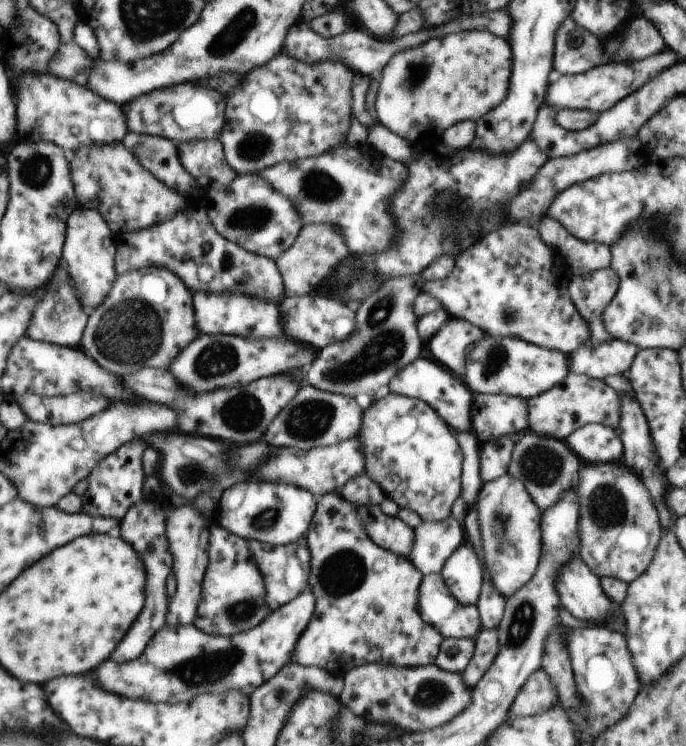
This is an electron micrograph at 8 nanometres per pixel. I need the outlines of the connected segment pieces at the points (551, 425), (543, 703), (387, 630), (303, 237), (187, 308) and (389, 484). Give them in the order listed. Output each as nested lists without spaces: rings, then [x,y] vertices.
[[[570,373],[560,384],[554,386],[554,388],[534,398],[527,399],[529,430],[539,435],[561,441],[564,441],[572,432],[588,423],[604,424],[608,428],[618,430],[618,424],[620,424],[620,400],[618,398],[620,398],[620,393],[611,386],[608,386],[604,380],[590,378],[584,376],[584,374]]]
[[[540,669],[537,674],[528,677],[526,684],[512,702],[508,717],[511,720],[516,716],[530,717],[541,712],[548,712],[550,708],[558,706],[559,702],[558,690],[552,678],[544,672],[544,669]]]
[[[328,492],[320,496],[320,499],[317,500],[315,514],[304,536],[308,550],[310,550],[309,590],[313,592],[316,598],[315,612],[310,622],[308,622],[306,630],[304,630],[302,636],[300,636],[298,642],[296,642],[296,648],[294,648],[294,652],[292,652],[292,662],[297,662],[300,666],[317,666],[326,669],[333,675],[336,674],[336,676],[341,677],[343,677],[352,666],[360,666],[360,664],[364,664],[364,662],[370,662],[370,664],[374,662],[376,665],[380,665],[380,662],[390,662],[392,666],[404,666],[404,668],[434,665],[440,652],[440,645],[444,642],[445,638],[442,638],[442,635],[436,630],[436,627],[424,622],[424,619],[420,618],[420,614],[418,614],[418,590],[420,590],[420,584],[422,584],[423,574],[408,558],[396,556],[396,554],[392,554],[389,550],[372,542],[372,539],[366,534],[364,526],[362,526],[360,516],[356,512],[356,505],[343,499],[338,492]]]
[[[306,224],[296,237],[296,242],[275,261],[284,282],[284,295],[306,296],[317,291],[321,281],[350,254],[338,228],[332,224]]]
[[[142,268],[142,270],[125,271],[115,279],[110,292],[98,308],[88,309],[88,322],[82,335],[80,349],[102,368],[118,377],[132,374],[140,368],[169,370],[174,358],[201,335],[196,328],[192,292],[174,272],[166,268]]]
[[[382,392],[369,404],[368,410],[363,410],[362,428],[357,439],[365,456],[365,475],[400,509],[414,510],[426,522],[438,522],[451,515],[452,506],[461,494],[462,452],[455,433],[426,402],[394,392]]]

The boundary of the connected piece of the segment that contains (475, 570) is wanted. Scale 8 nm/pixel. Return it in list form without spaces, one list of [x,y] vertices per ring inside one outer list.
[[[465,540],[440,572],[452,596],[465,605],[476,605],[482,588],[482,566],[474,548]]]

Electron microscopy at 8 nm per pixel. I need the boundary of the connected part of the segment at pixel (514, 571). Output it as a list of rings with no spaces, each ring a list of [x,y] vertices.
[[[502,476],[486,482],[480,489],[478,526],[484,550],[484,562],[490,572],[494,588],[505,598],[513,595],[534,576],[542,552],[540,507],[534,502],[522,482],[512,476]]]

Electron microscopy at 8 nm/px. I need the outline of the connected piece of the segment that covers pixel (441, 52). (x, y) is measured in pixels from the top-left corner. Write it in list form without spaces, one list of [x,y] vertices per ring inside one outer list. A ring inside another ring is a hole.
[[[463,30],[444,38],[432,38],[422,46],[402,50],[390,58],[390,62],[378,74],[380,86],[373,114],[390,132],[398,134],[407,142],[415,143],[425,137],[438,140],[450,126],[462,120],[476,122],[496,108],[508,92],[510,74],[512,50],[508,42],[488,30]]]

